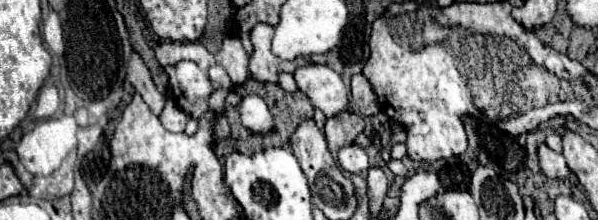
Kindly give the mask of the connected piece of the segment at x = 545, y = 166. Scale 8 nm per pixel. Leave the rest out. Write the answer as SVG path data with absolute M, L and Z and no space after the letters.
M544 143L538 145L538 161L540 161L540 171L550 177L550 179L562 179L570 173L564 155L554 153L550 147L546 147Z

